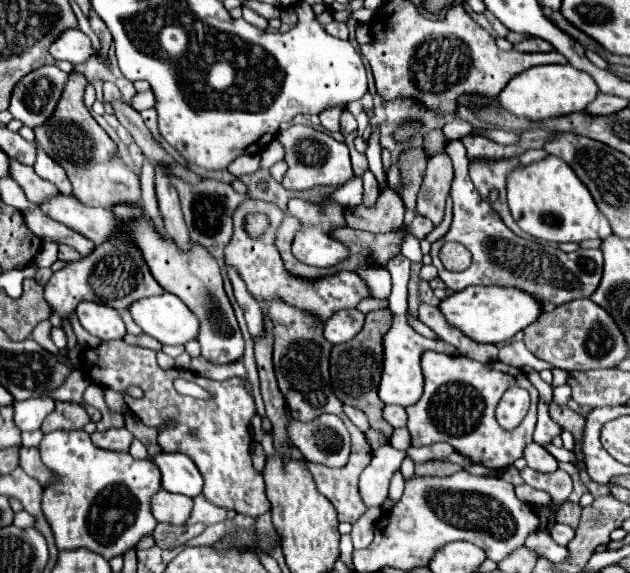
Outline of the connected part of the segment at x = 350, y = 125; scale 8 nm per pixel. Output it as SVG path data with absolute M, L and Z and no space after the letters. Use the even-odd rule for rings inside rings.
M344 109L344 111L342 111L340 125L342 125L342 133L344 133L344 135L346 135L346 133L356 131L356 119L354 119L354 115L352 115L348 109Z

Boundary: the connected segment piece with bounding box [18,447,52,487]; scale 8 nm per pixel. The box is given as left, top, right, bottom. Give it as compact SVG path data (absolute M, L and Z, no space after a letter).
M20 447L18 453L20 453L18 465L20 465L30 477L34 477L36 481L40 481L42 487L48 487L48 479L52 479L52 473L40 463L40 453L38 453L38 449Z

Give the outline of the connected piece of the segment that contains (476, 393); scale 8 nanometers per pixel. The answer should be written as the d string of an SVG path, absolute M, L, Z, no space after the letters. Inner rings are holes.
M426 351L422 355L422 373L426 379L424 395L420 403L406 407L408 431L414 447L446 441L458 453L468 457L472 463L486 465L492 469L510 467L518 457L522 457L524 447L532 443L532 433L536 427L536 403L538 403L538 389L528 381L522 369L504 365L502 361L478 363L462 355L452 357L436 351ZM514 385L528 389L532 403L522 423L516 429L508 431L498 425L494 411L504 391Z

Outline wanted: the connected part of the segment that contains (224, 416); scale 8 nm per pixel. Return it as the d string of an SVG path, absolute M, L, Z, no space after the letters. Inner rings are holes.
M102 341L98 347L82 351L82 371L92 377L92 383L124 393L128 385L144 389L144 399L132 399L124 395L126 405L146 425L158 429L158 443L166 453L188 455L204 477L204 497L218 507L234 509L236 513L258 517L270 511L270 501L264 491L262 473L252 467L250 457L250 419L256 413L254 397L244 389L244 383L236 377L226 381L212 381L202 375L194 375L186 369L160 369L156 353L124 341ZM174 379L188 379L214 393L212 401L200 401L180 395L174 389Z

